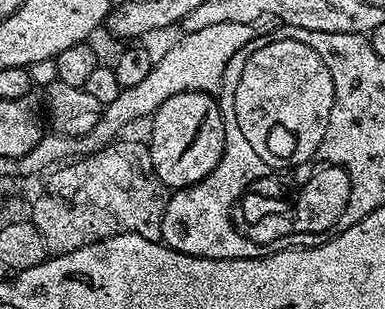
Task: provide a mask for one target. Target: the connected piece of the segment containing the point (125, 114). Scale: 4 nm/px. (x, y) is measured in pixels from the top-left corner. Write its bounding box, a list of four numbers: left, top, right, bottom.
[76,23,257,151]

